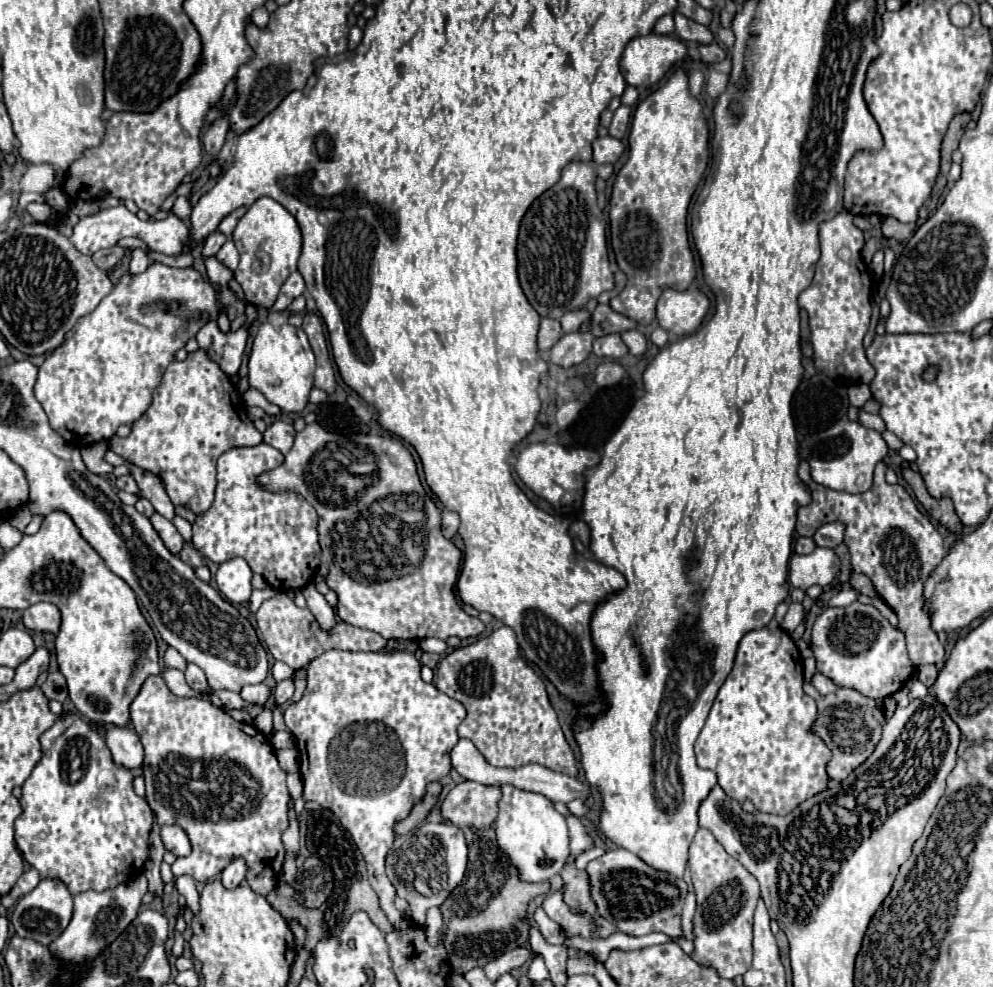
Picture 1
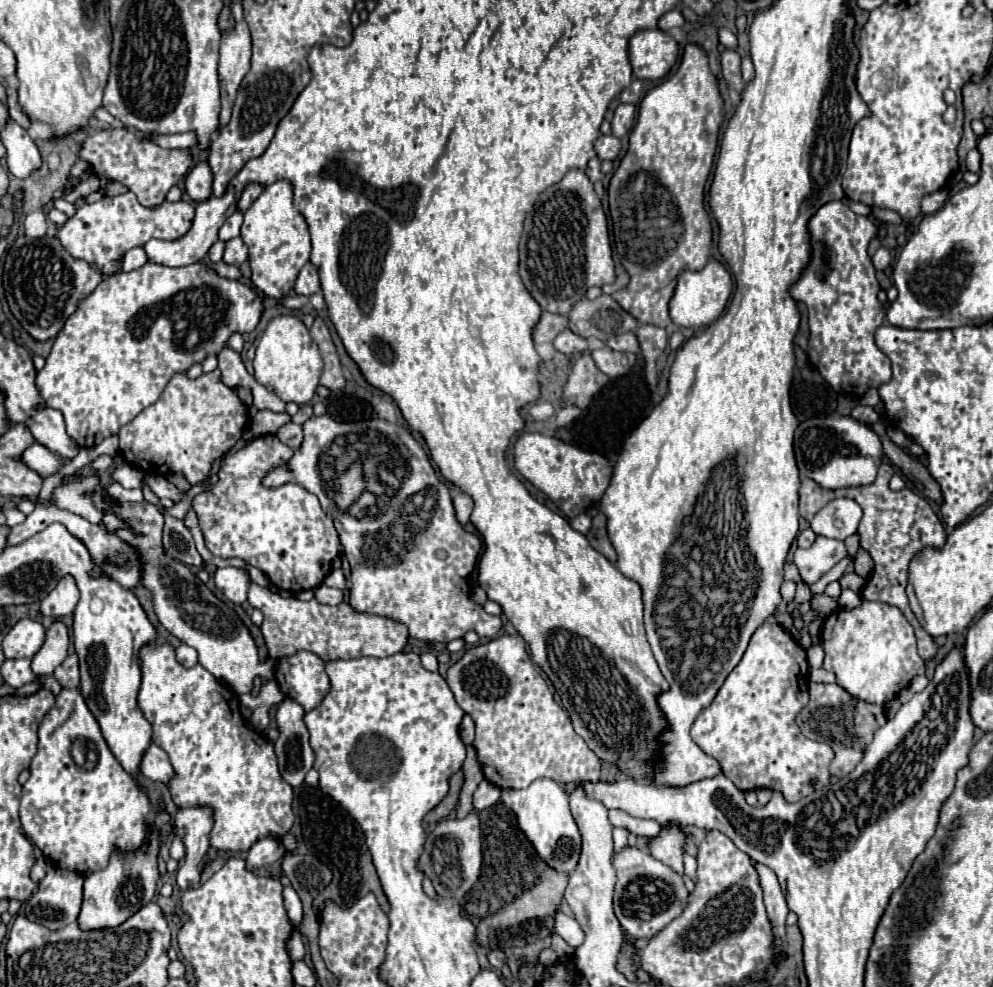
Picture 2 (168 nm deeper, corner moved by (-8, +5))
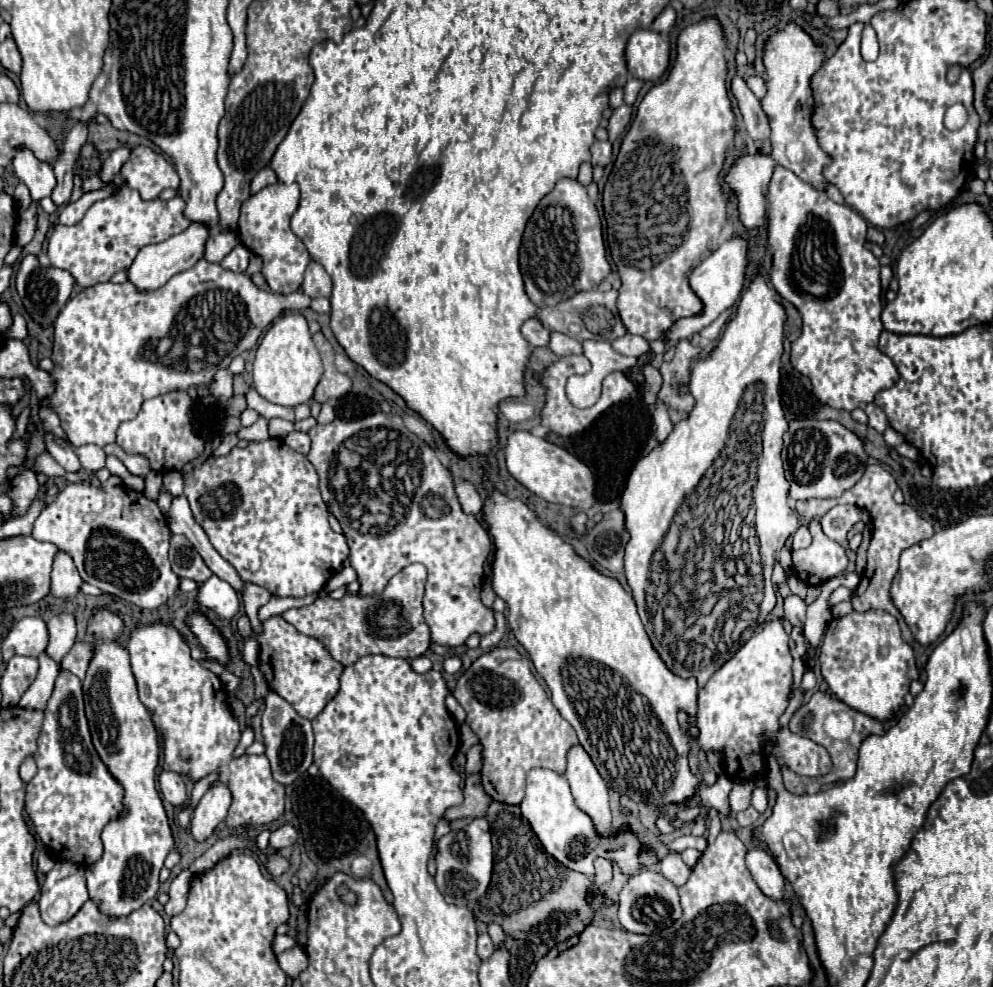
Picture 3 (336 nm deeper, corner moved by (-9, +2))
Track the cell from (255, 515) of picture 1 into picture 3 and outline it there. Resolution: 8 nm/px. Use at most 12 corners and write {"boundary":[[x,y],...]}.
{"boundary":[[282,439],[208,457],[184,497],[246,583],[306,597],[348,559]]}

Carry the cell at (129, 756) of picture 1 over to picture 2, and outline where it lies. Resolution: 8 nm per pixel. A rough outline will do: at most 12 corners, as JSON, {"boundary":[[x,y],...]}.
{"boundary":[[149,744],[139,774],[153,782],[173,776],[169,758],[157,744]]}

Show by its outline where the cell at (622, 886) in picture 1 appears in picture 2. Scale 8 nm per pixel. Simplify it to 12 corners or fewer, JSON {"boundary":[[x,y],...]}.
{"boundary":[[649,852],[613,856],[615,916],[653,938],[681,916],[683,876]]}

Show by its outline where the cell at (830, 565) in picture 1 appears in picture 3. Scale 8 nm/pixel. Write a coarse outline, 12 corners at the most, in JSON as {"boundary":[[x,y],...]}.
{"boundary":[[820,519],[812,543],[792,551],[792,567],[806,585],[820,585],[848,567],[840,543],[824,535]]}

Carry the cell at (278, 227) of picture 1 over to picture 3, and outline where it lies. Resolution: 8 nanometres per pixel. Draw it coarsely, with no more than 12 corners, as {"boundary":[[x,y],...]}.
{"boundary":[[296,183],[240,207],[238,237],[274,293],[294,293],[310,263],[292,233]]}

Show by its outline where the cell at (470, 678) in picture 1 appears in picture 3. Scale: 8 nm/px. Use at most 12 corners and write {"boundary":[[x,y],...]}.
{"boundary":[[494,647],[452,693],[484,745],[494,801],[534,767],[564,773],[578,737],[532,675]]}

